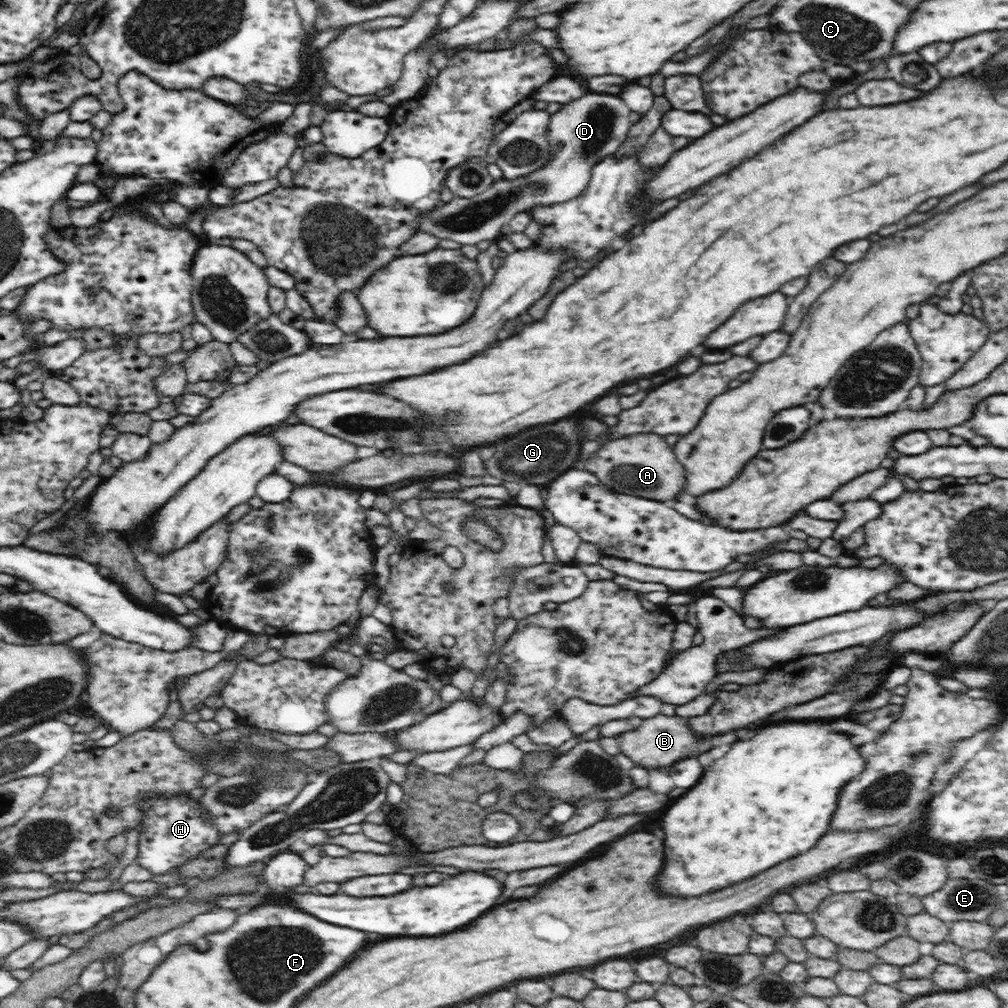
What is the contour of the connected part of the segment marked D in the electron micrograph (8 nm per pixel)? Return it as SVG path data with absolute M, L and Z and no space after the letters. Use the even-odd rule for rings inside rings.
M586 94L580 100L566 104L550 120L549 140L551 157L548 164L518 180L500 179L484 192L472 198L454 197L438 206L419 223L419 231L441 240L447 238L461 245L474 245L499 238L504 224L519 212L534 206L564 203L574 199L591 181L591 173L600 160L615 154L627 139L628 130L635 121L626 102L618 96Z

